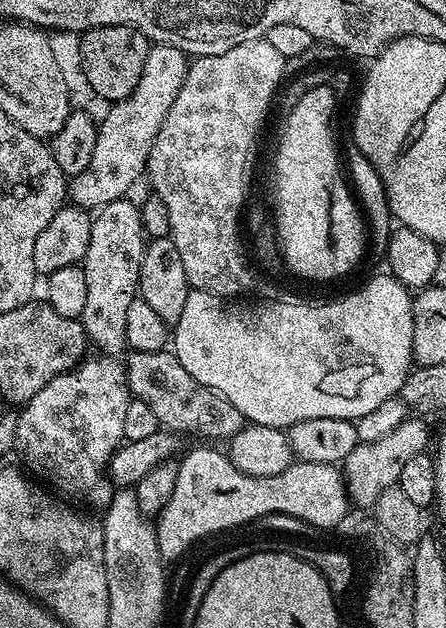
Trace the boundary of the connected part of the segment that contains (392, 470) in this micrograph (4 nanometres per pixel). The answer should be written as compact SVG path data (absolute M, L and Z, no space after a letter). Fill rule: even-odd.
M416 415L409 416L407 421L398 423L398 427L394 427L394 431L390 431L390 435L382 435L382 439L374 439L374 443L361 441L356 444L354 451L350 451L350 455L346 455L346 459L342 462L342 472L344 474L344 483L348 487L348 500L353 506L375 506L378 495L382 495L382 491L399 485L400 476L402 475L402 466L410 459L414 459L414 455L423 453L429 448L428 425L424 421L427 420L421 419Z

